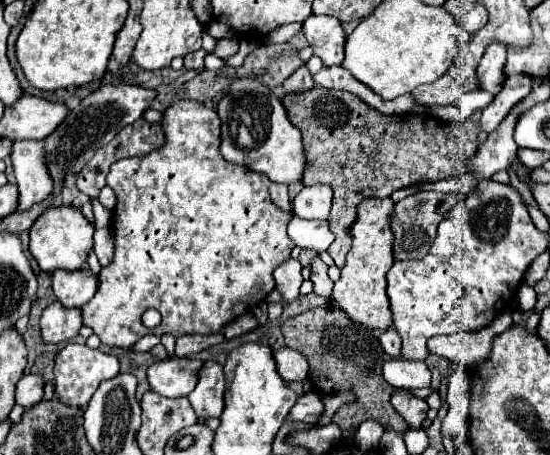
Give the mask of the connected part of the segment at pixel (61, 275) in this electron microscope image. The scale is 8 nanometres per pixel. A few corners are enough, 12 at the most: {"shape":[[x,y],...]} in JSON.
{"shape":[[55,270],[57,300],[81,308],[95,296],[97,276],[89,270]]}

